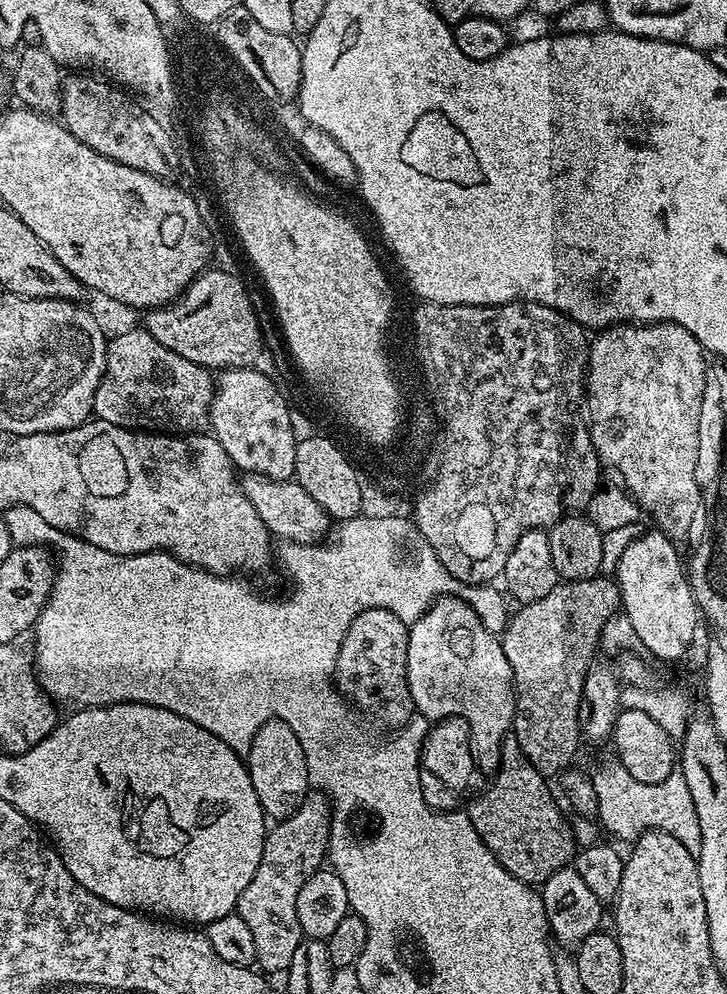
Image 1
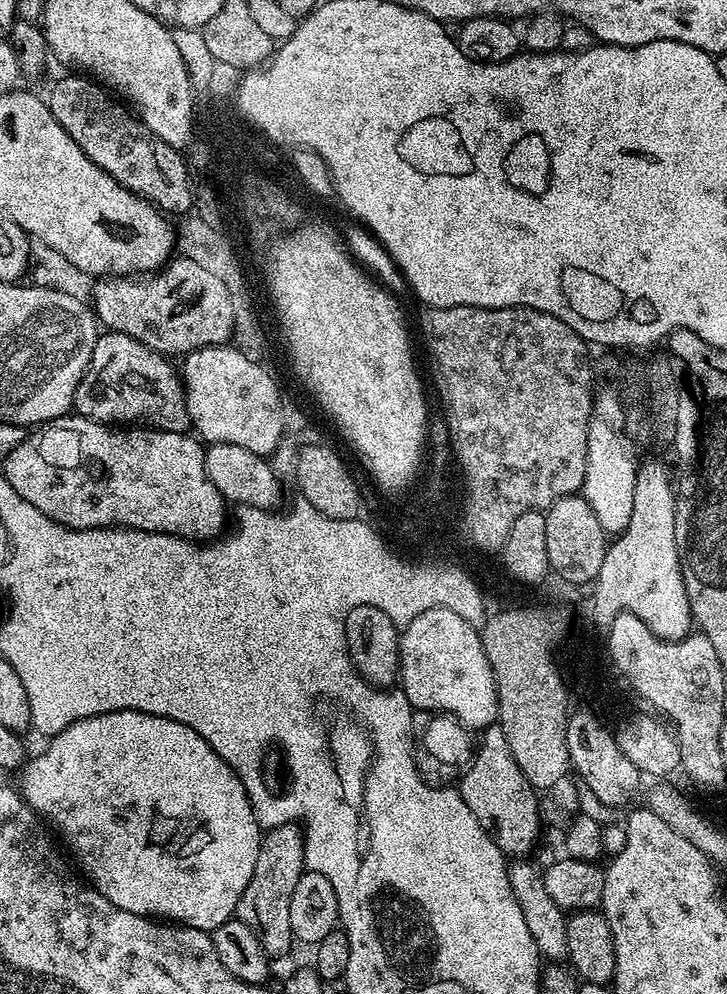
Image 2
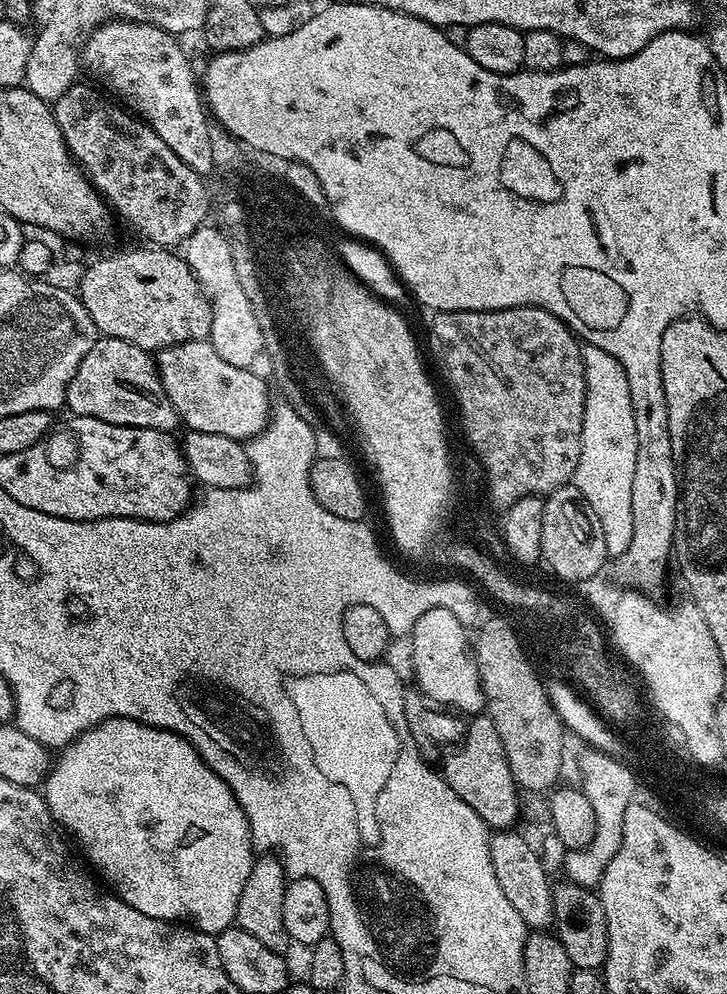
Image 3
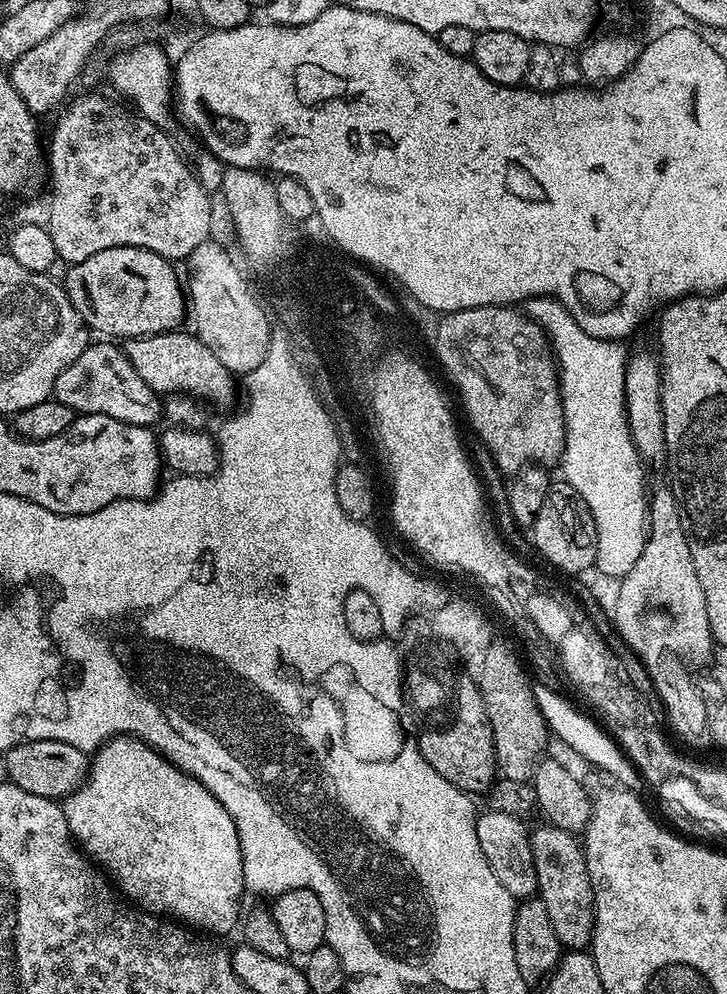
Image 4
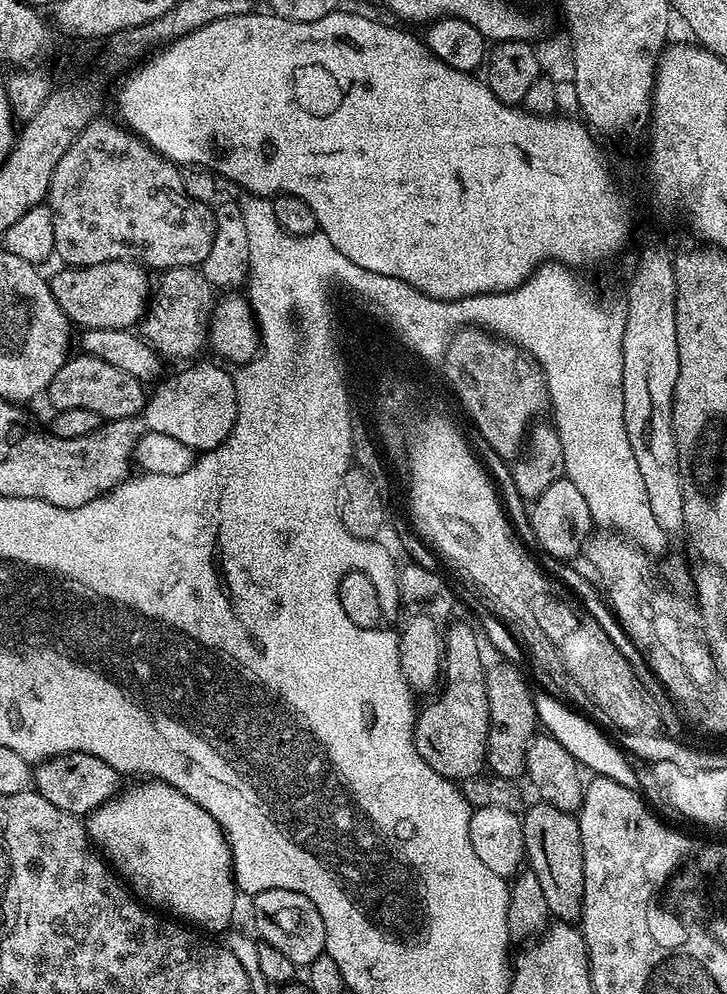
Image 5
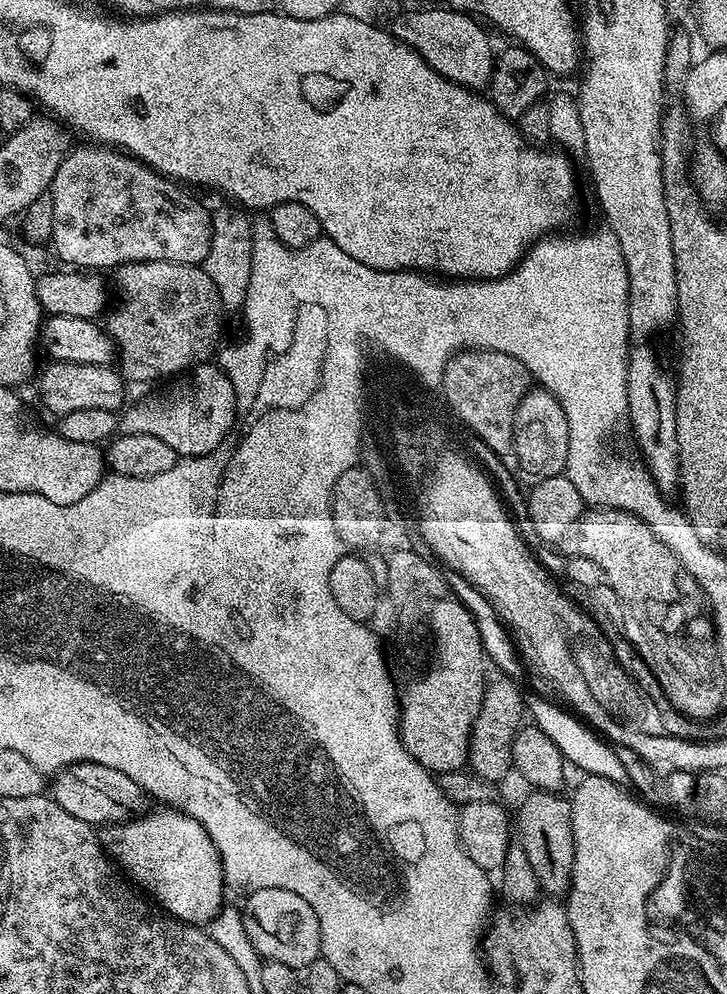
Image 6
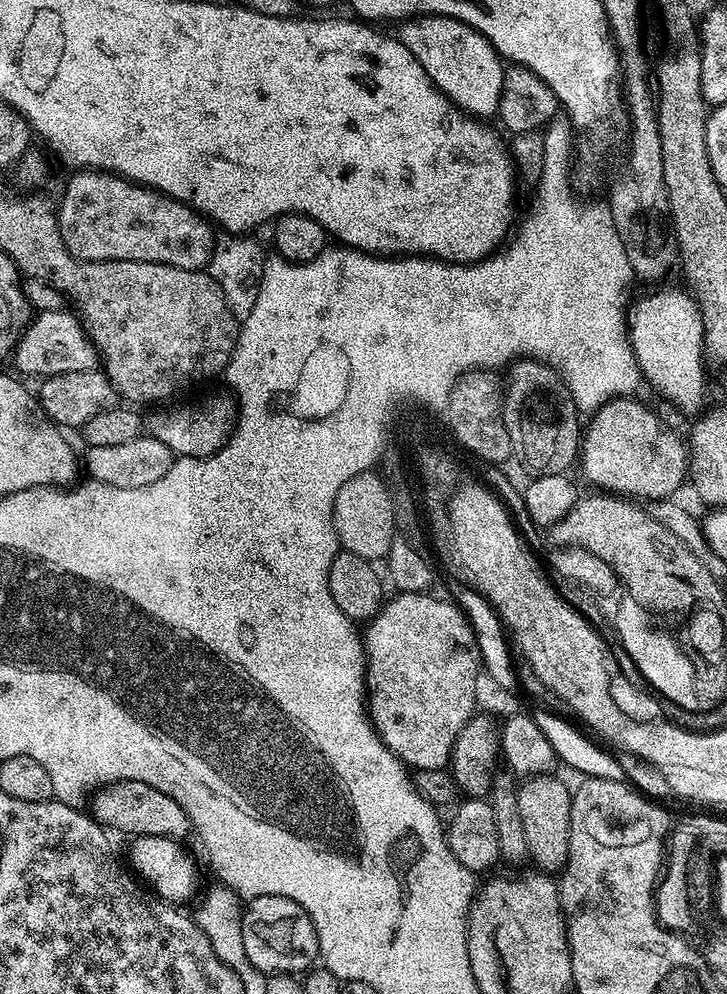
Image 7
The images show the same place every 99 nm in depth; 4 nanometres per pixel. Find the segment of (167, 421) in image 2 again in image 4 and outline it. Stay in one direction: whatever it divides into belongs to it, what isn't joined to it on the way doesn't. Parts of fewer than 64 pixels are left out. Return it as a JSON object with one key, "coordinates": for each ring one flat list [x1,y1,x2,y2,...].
{"coordinates":[[112,342,100,343,104,344,89,343,88,348,82,350,82,354,78,354,78,358,74,358,74,362,70,362,62,374,58,374,54,399,70,406,77,414,106,414,110,420,121,420,127,424,155,425,155,420,160,420,162,416,161,397,150,386,146,386,146,382,142,382,123,347,116,345,115,348]]}

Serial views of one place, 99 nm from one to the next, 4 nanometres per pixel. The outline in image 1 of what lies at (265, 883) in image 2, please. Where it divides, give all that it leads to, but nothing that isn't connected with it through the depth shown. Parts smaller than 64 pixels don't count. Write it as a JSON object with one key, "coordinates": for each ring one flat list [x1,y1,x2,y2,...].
{"coordinates":[[312,790,292,817,279,821,274,827,276,829,273,832,271,829,264,837,258,870,254,870,250,886,242,890,235,915,250,926,256,964,265,973,287,973,290,962,294,962,294,950,298,950,301,940,305,939,298,922,298,893,302,886,306,886,306,878,321,871,325,863,333,819,332,801,324,793]]}

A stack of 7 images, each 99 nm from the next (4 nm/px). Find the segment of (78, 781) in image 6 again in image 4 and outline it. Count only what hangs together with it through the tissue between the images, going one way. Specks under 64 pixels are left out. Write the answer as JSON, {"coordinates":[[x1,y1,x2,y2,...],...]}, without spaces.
{"coordinates":[[24,740,9,748,2,758,11,784,57,802,71,796,87,780,90,767,89,753,78,750,78,746,70,746,70,742,53,740]]}

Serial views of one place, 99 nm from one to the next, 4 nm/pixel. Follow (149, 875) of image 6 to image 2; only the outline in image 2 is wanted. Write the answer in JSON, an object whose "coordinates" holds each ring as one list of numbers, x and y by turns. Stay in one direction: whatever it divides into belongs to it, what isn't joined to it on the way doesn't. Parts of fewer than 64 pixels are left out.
{"coordinates":[[107,712,75,720,70,726,66,726,66,730,51,737,45,744,48,745,33,760,31,757,23,765,24,777,18,783,18,788,36,815,49,825,52,823,64,835,64,840,72,847,77,862,84,867,83,875,87,883,110,902,114,902,114,906,130,914,159,918,186,928,201,928,206,933,211,933,212,929,222,926,222,922,235,917,238,898,242,898,242,890,246,890,246,882,250,882,250,874,254,874,254,862,258,862,262,829,252,812,252,803,238,774,234,774,232,767,216,753,210,742,206,742,206,738,202,738,202,734,165,716,145,712]]}

